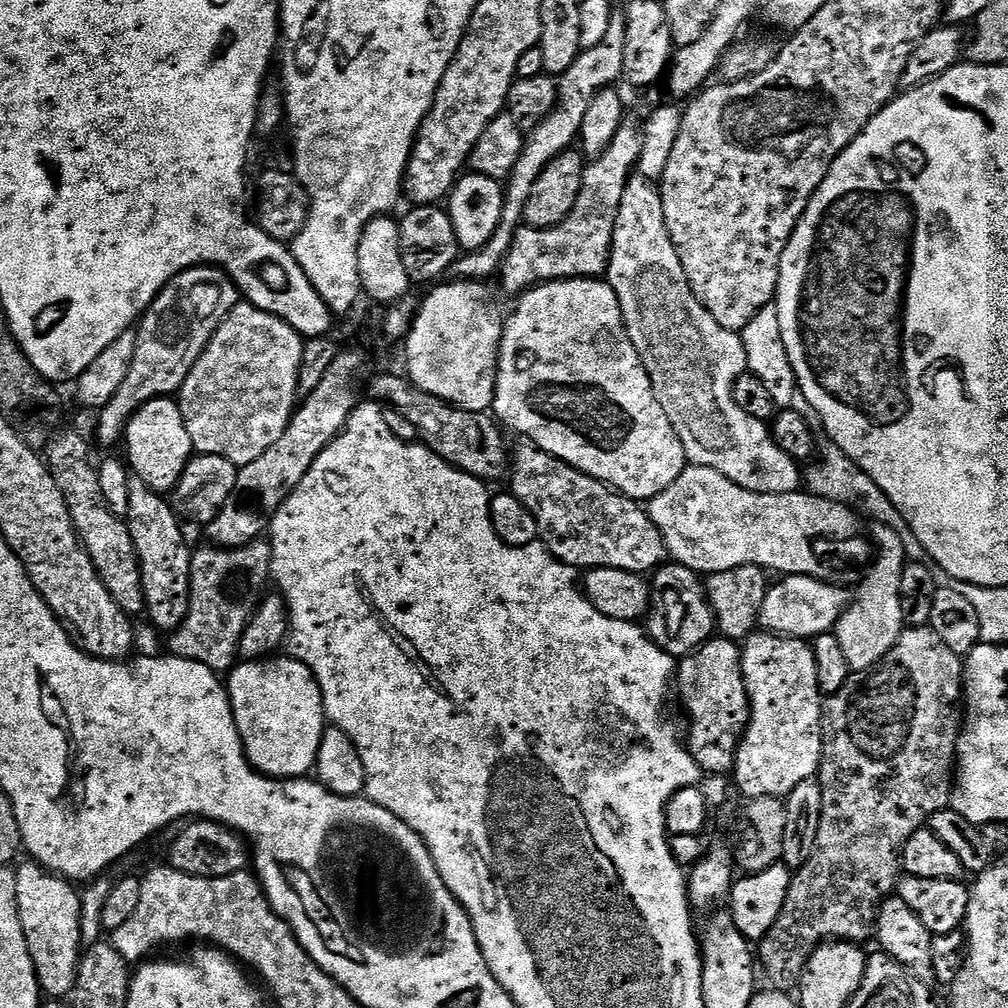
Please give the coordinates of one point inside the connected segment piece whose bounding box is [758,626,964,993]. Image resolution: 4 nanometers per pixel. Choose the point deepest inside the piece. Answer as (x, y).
(890, 742)

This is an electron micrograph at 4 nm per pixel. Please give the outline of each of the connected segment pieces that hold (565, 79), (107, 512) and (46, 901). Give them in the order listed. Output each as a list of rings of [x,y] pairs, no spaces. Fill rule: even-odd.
[[[620,10],[613,11],[602,42],[583,49],[574,66],[570,66],[570,70],[566,70],[563,76],[559,77],[560,100],[555,110],[527,133],[521,156],[512,168],[511,175],[507,177],[504,188],[504,209],[498,230],[494,230],[494,238],[490,238],[486,246],[473,252],[464,252],[457,259],[454,272],[459,279],[484,282],[489,279],[487,276],[495,277],[499,273],[506,254],[514,242],[514,234],[524,224],[526,201],[530,199],[530,190],[534,190],[534,182],[538,182],[542,170],[546,170],[546,166],[550,166],[550,162],[554,162],[558,154],[569,151],[577,143],[582,118],[586,118],[586,110],[590,110],[590,102],[594,102],[594,98],[603,88],[613,87],[617,83],[615,80],[623,77],[627,26],[627,15]]]
[[[57,431],[51,437],[46,448],[46,463],[72,510],[72,521],[80,534],[80,542],[90,554],[102,582],[120,609],[127,612],[129,617],[136,618],[139,612],[141,615],[145,611],[145,607],[140,556],[136,552],[132,532],[127,523],[104,503],[100,474],[88,453],[87,438],[80,432],[64,431]]]
[[[35,862],[16,868],[18,882],[18,910],[22,918],[22,930],[26,934],[26,946],[34,962],[40,987],[49,997],[64,998],[76,984],[76,970],[80,966],[82,945],[80,943],[81,893],[73,881],[49,872]]]

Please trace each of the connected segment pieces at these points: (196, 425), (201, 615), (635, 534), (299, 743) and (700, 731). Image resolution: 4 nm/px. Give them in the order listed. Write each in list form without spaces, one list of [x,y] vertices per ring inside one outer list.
[[[247,302],[237,303],[236,307],[228,313],[228,317],[220,323],[218,330],[210,338],[210,342],[206,346],[204,353],[198,358],[198,362],[194,362],[194,370],[190,370],[186,382],[181,386],[178,393],[178,403],[182,410],[182,418],[186,422],[186,428],[190,430],[193,449],[200,454],[218,454],[219,456],[224,456],[230,462],[237,464],[237,466],[243,466],[260,458],[270,446],[274,445],[275,442],[278,442],[278,439],[282,438],[282,434],[285,433],[286,426],[289,425],[289,422],[292,420],[292,415],[298,406],[300,395],[297,386],[300,381],[303,349],[303,336],[300,335],[296,329],[286,323],[285,320],[270,314],[268,311],[262,311],[261,308],[254,307]]]
[[[261,538],[237,548],[197,547],[192,554],[192,593],[186,622],[167,637],[167,651],[224,674],[237,663],[243,632],[270,588],[272,546]]]
[[[531,442],[515,445],[514,459],[510,464],[510,492],[524,503],[537,520],[539,539],[552,555],[577,570],[613,568],[627,572],[651,573],[666,560],[664,538],[658,526],[648,516],[641,501],[616,491],[608,484],[595,480],[590,474],[570,466],[565,460],[551,456],[546,450]]]
[[[288,654],[282,655],[237,663],[227,673],[226,687],[228,697],[232,699],[232,713],[236,719],[240,737],[244,740],[244,751],[248,754],[248,763],[257,772],[263,772],[266,776],[304,778],[315,769],[318,746],[326,727],[324,699],[320,693],[320,684],[316,681],[316,675],[302,661]]]
[[[713,638],[708,640],[701,648],[691,652],[679,661],[674,677],[675,687],[680,687],[680,700],[692,719],[692,725],[686,728],[686,747],[691,752],[701,773],[728,772],[731,773],[736,766],[736,747],[748,729],[750,705],[748,691],[742,674],[741,645],[734,640]]]

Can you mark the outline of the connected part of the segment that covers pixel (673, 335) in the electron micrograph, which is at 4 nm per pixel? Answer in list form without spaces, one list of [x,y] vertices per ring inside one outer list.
[[[634,174],[631,179],[628,180],[626,191],[622,194],[622,201],[618,210],[618,218],[615,219],[612,254],[608,259],[606,282],[614,290],[618,302],[622,306],[622,318],[624,319],[626,330],[630,334],[634,346],[640,351],[642,362],[650,374],[650,382],[654,386],[654,390],[658,394],[658,398],[666,410],[668,421],[674,426],[674,430],[678,434],[678,438],[686,450],[689,461],[691,461],[692,464],[701,464],[707,468],[718,470],[722,474],[726,474],[726,478],[730,478],[738,486],[742,486],[746,490],[757,492],[758,494],[790,494],[791,492],[797,491],[802,484],[801,465],[793,460],[790,454],[786,454],[786,450],[782,450],[778,447],[776,439],[772,437],[769,425],[765,423],[765,421],[754,418],[750,414],[746,414],[742,410],[742,406],[738,406],[738,402],[734,398],[734,386],[736,385],[737,378],[740,377],[742,373],[749,371],[746,346],[744,345],[741,333],[731,332],[729,328],[719,324],[714,318],[714,314],[710,314],[710,310],[706,310],[706,306],[694,294],[694,290],[688,281],[686,270],[682,266],[682,258],[678,258],[678,250],[674,246],[674,242],[668,233],[668,227],[665,222],[665,210],[662,206],[659,187],[655,181],[647,179],[639,174]]]

